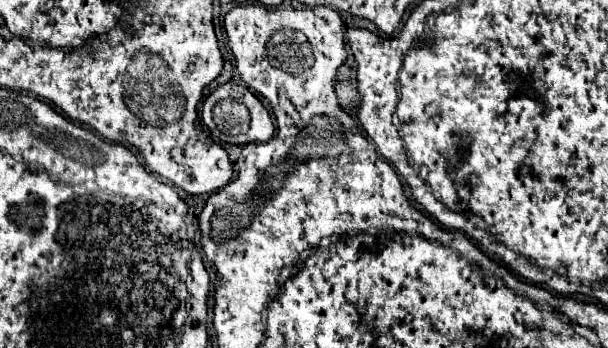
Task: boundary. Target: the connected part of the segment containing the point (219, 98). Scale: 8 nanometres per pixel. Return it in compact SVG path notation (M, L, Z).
M226 83L220 85L206 101L202 107L202 119L204 125L208 127L210 135L222 143L232 143L232 145L244 145L252 141L268 141L274 135L274 123L270 119L270 113L266 107L258 101L254 93L250 93L246 87L236 85L236 83Z

